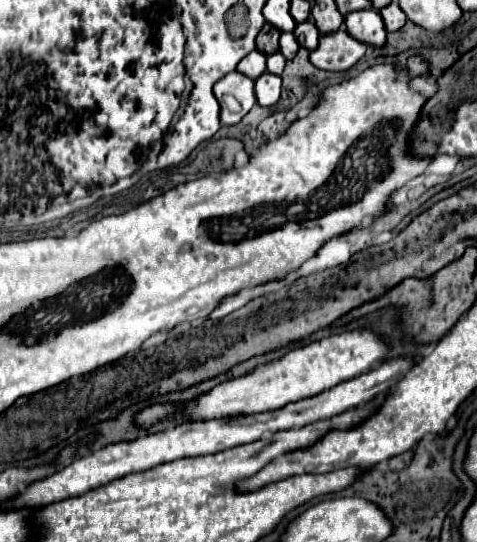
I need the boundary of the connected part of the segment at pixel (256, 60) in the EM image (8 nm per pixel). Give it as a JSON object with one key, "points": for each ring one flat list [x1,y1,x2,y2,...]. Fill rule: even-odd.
{"points":[[252,51,248,53,248,57,244,57,240,63,238,63,238,71,256,79,260,77,264,71,266,71,266,55,260,53,260,51]]}

